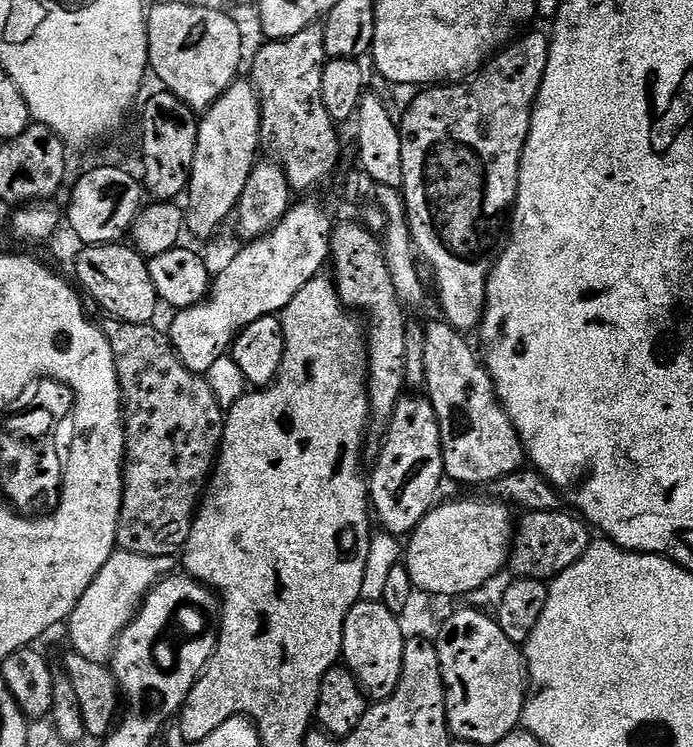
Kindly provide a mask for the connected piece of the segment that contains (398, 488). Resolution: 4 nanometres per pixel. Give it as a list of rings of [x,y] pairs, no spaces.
[[[408,394],[400,399],[387,424],[388,437],[384,440],[384,450],[376,462],[376,469],[370,472],[370,508],[383,531],[404,538],[421,524],[426,514],[438,503],[436,495],[440,492],[440,483],[446,480],[442,434],[438,426],[438,414],[434,414],[434,406],[424,394]]]

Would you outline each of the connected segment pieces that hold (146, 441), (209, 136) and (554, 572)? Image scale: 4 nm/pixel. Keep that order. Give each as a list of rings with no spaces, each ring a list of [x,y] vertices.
[[[111,318],[105,321],[102,327],[114,350],[120,398],[124,402],[124,430],[128,433],[128,447],[124,449],[124,497],[116,543],[121,552],[176,558],[190,538],[196,510],[216,467],[226,409],[218,402],[207,376],[188,372],[182,366],[182,358],[178,358],[167,331],[159,332],[155,323],[131,324]]]
[[[237,78],[232,85],[214,102],[208,111],[199,117],[198,146],[194,150],[194,166],[190,174],[190,182],[186,193],[186,228],[200,240],[208,240],[236,211],[236,203],[242,198],[242,190],[246,190],[246,182],[252,169],[258,163],[256,152],[260,147],[260,96],[255,84],[244,78]]]
[[[561,510],[558,512],[529,512],[523,518],[524,521],[519,521],[518,527],[515,529],[514,532],[514,539],[512,541],[512,554],[510,557],[510,568],[513,568],[516,571],[515,575],[517,577],[523,578],[525,580],[542,580],[545,582],[551,582],[556,579],[556,577],[560,576],[561,574],[566,571],[567,568],[570,566],[574,566],[574,562],[578,562],[578,558],[582,558],[582,554],[586,554],[586,550],[588,549],[590,543],[590,535],[588,536],[588,532],[590,533],[590,528],[587,523],[579,515],[573,514],[571,511],[568,510]]]

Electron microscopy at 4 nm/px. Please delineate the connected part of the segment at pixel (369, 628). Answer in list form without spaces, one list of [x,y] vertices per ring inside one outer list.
[[[361,602],[356,604],[346,618],[344,651],[342,653],[343,663],[351,670],[354,678],[360,684],[360,687],[364,689],[365,693],[376,702],[385,700],[390,694],[394,694],[394,690],[400,681],[402,650],[406,639],[406,631],[404,632],[404,628],[400,623],[402,623],[401,617],[393,614],[383,602]]]

